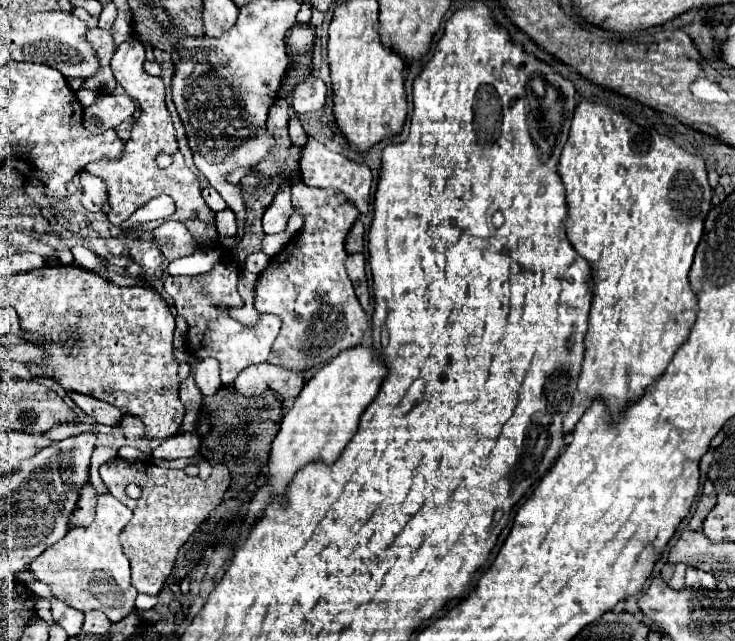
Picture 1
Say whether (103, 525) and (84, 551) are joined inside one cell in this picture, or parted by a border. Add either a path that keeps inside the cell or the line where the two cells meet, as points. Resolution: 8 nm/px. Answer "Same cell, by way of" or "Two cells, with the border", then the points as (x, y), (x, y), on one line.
Same cell, by way of (88, 537)

